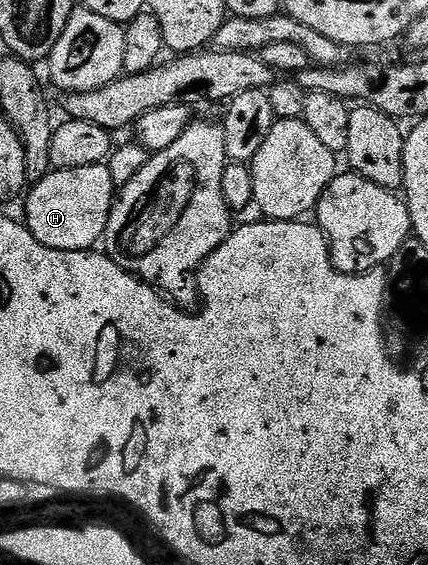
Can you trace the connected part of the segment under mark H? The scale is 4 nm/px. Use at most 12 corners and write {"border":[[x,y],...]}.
{"border":[[104,164],[53,169],[22,218],[46,248],[90,250],[117,190]]}

